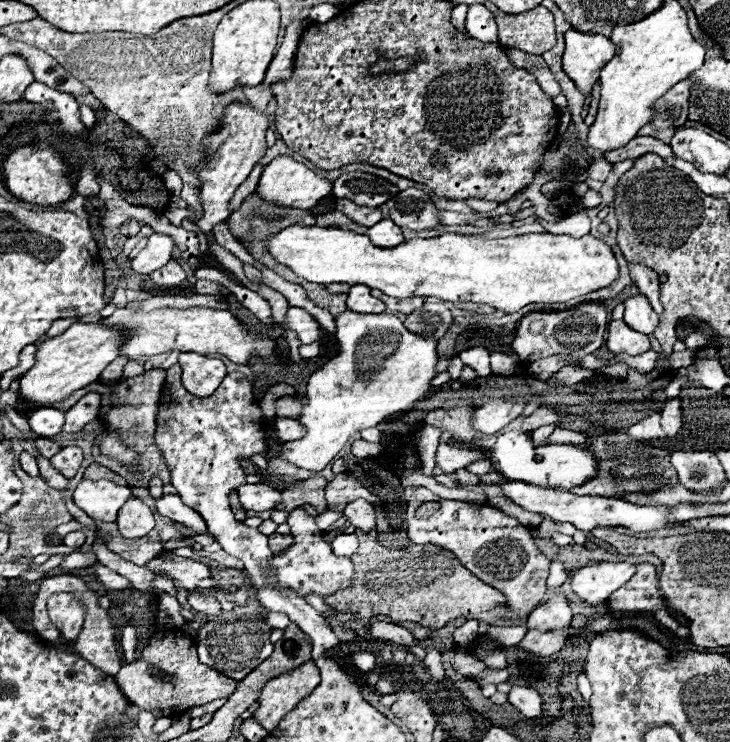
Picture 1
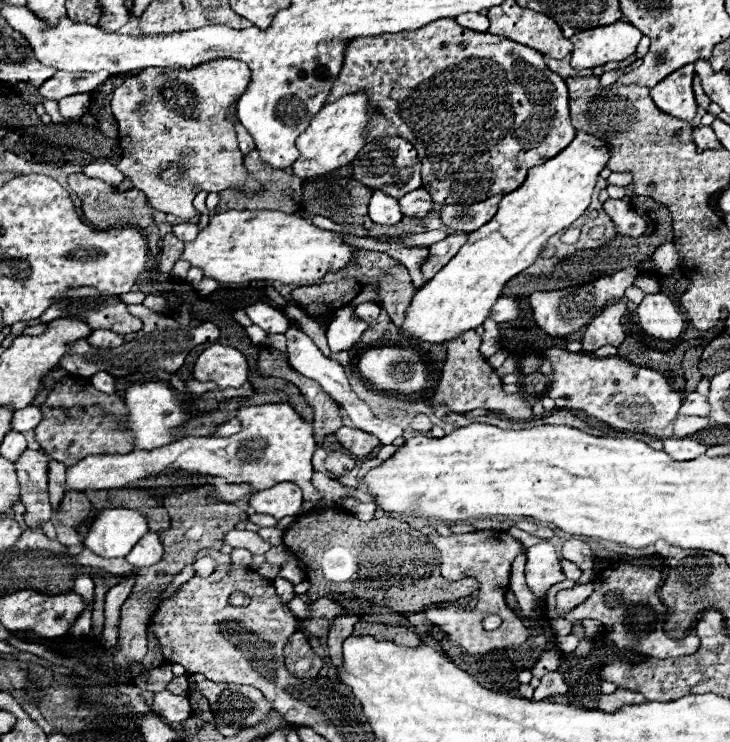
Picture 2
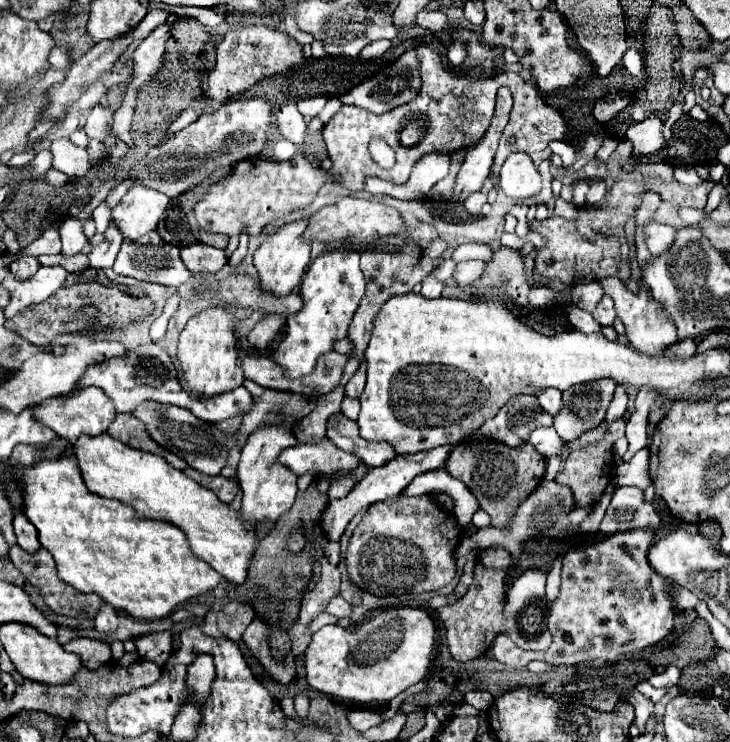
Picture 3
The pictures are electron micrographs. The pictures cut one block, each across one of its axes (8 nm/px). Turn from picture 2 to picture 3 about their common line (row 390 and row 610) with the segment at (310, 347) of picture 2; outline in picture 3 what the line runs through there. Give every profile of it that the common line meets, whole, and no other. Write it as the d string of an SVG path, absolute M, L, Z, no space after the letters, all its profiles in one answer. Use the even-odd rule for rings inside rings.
M336 596L334 600L330 600L330 604L326 606L326 612L328 614L334 614L338 618L348 618L352 614L352 606L342 598L342 596Z

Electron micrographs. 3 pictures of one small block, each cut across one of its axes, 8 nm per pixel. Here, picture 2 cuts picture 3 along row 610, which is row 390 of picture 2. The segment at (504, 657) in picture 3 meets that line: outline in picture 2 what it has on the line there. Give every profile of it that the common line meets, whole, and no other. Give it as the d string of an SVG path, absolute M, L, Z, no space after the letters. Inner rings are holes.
M548 348L542 352L552 364L552 382L548 396L556 400L558 408L582 410L614 428L642 432L646 428L666 428L678 416L682 394L656 370L630 364L618 356L594 358L590 354L570 354L566 350Z

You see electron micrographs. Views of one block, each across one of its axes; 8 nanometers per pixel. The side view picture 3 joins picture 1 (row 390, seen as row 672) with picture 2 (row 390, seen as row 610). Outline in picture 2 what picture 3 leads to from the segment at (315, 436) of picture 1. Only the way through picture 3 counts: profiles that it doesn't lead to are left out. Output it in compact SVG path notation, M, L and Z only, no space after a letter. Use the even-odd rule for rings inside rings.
M578 130L568 148L532 168L516 192L502 196L498 214L482 228L470 232L460 252L416 292L404 324L398 328L398 340L374 344L360 354L356 368L372 390L404 396L426 392L430 388L430 370L422 360L420 344L444 344L460 336L460 332L484 324L504 284L534 264L552 234L562 232L586 212L596 180L608 158L610 148L606 140Z

